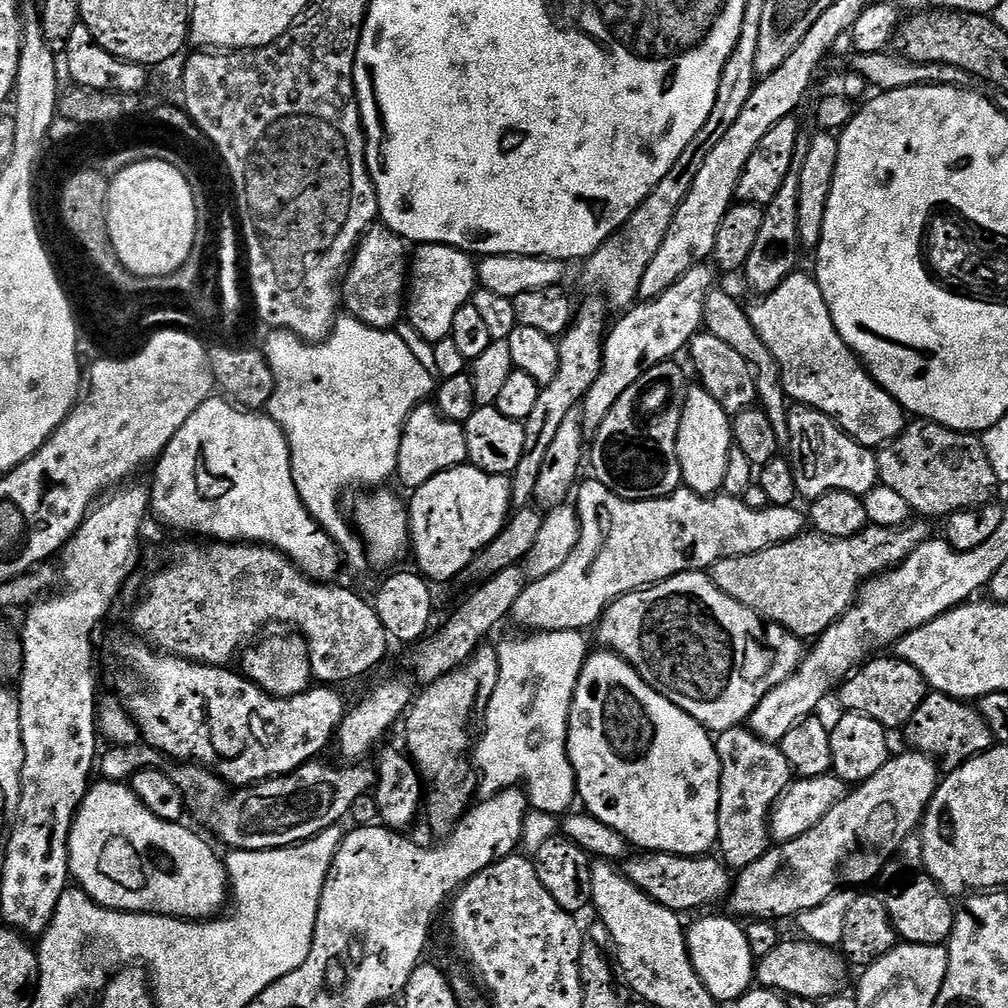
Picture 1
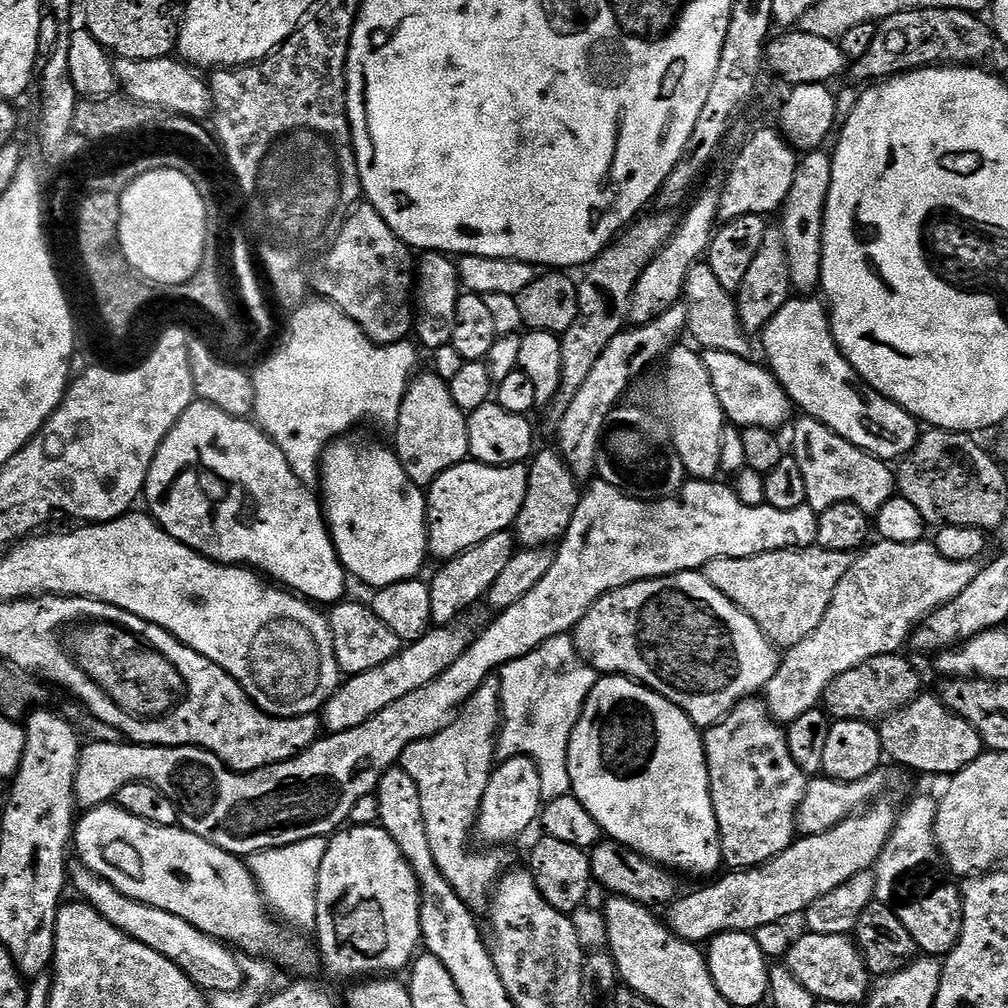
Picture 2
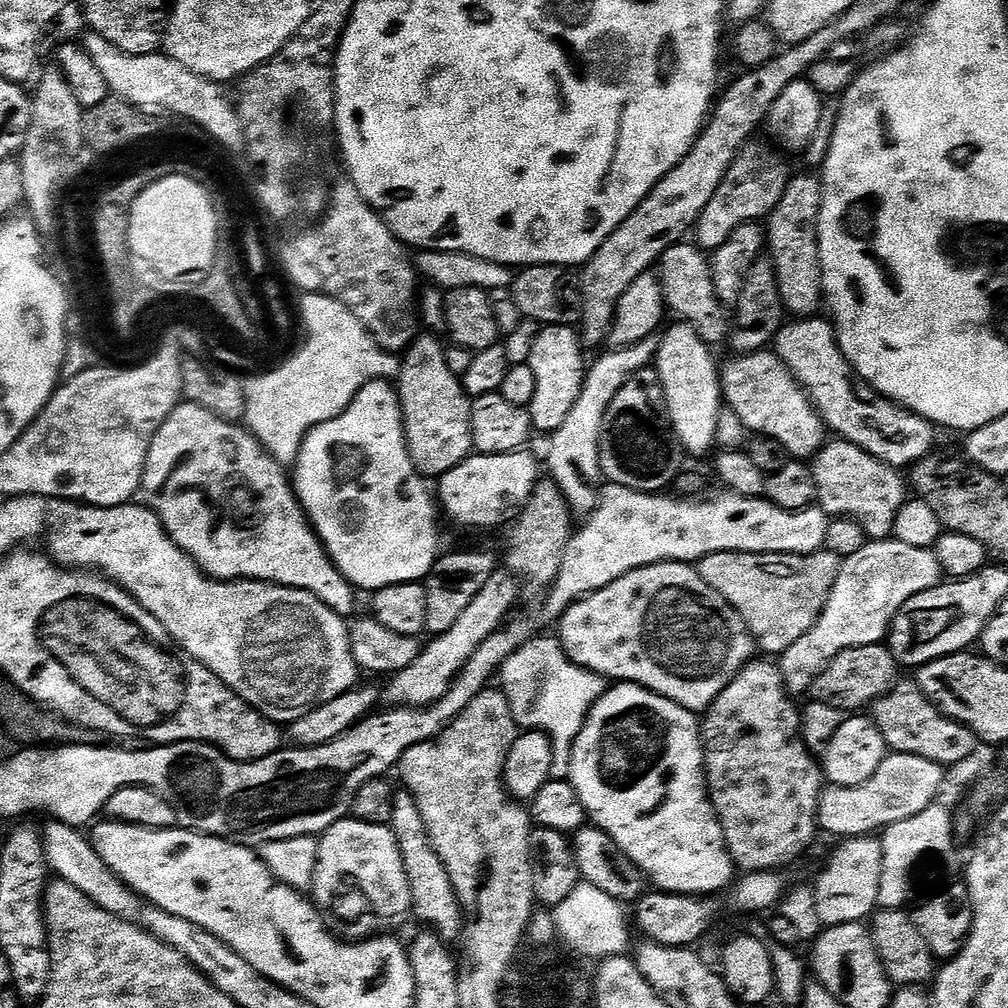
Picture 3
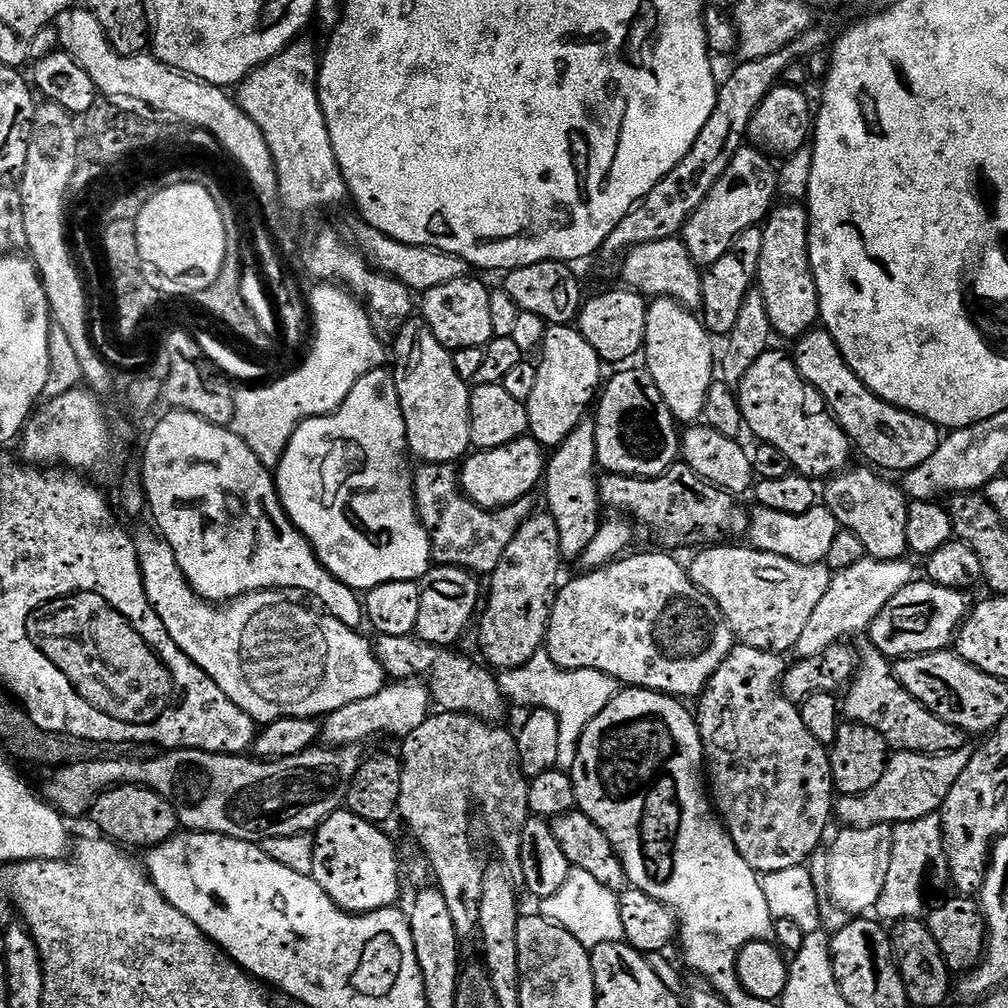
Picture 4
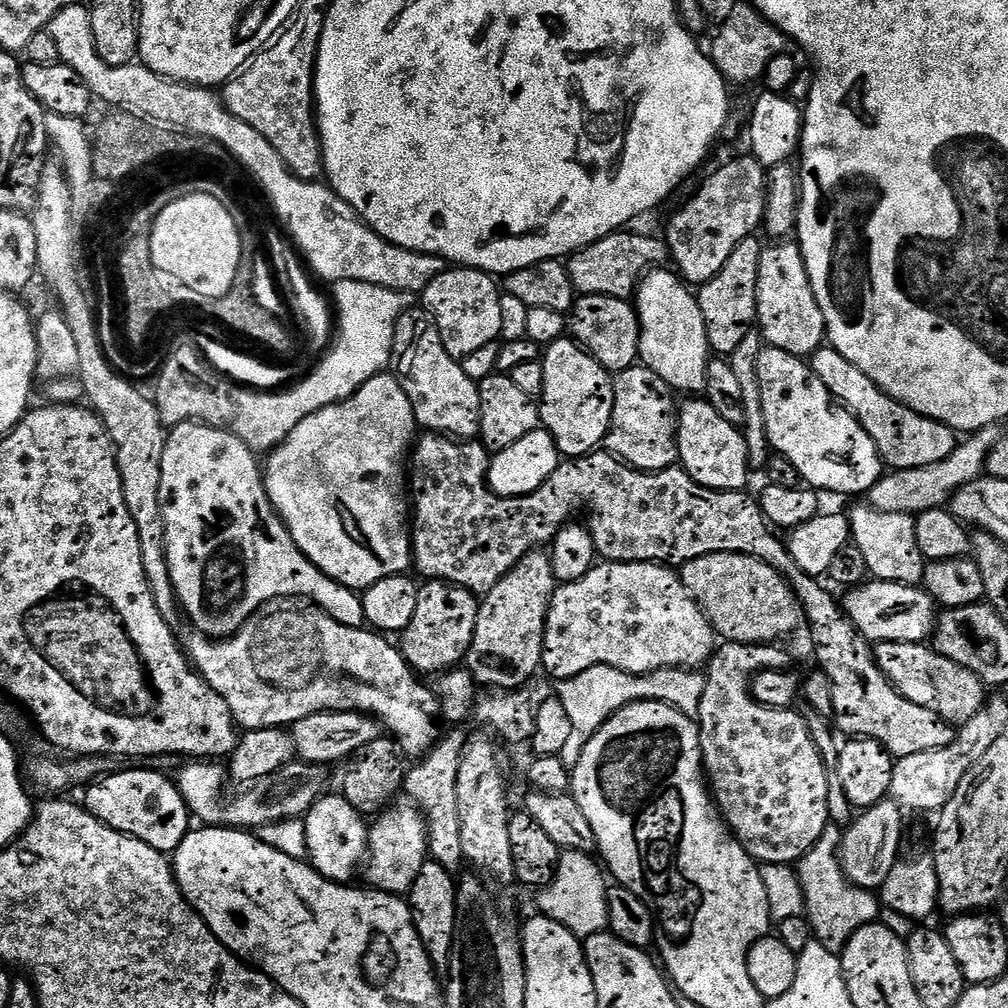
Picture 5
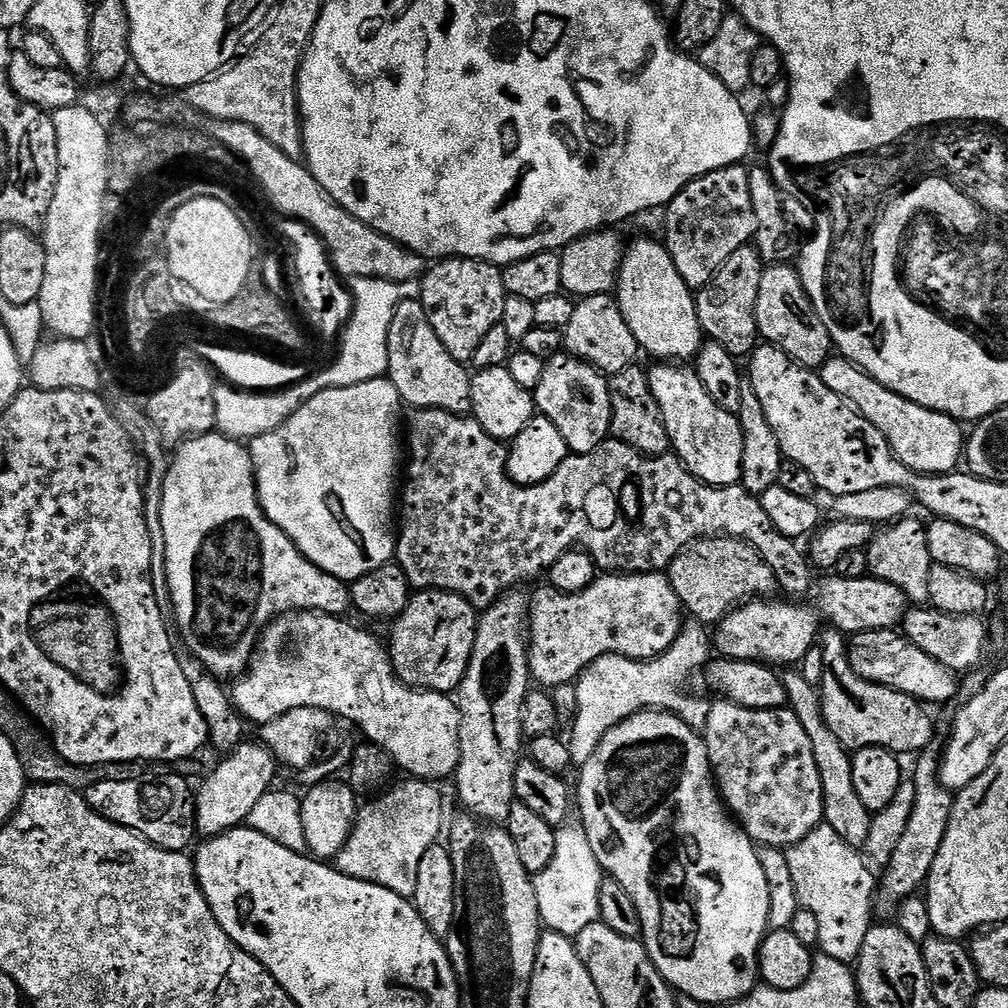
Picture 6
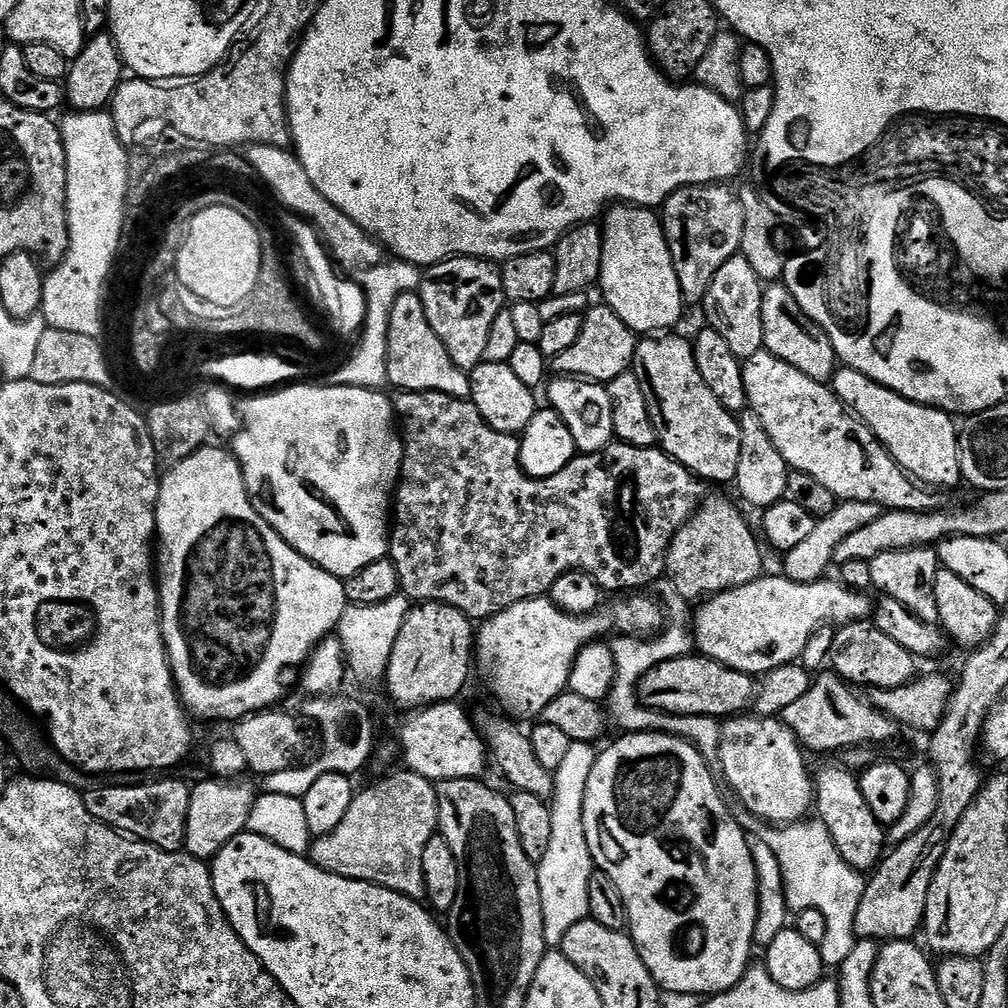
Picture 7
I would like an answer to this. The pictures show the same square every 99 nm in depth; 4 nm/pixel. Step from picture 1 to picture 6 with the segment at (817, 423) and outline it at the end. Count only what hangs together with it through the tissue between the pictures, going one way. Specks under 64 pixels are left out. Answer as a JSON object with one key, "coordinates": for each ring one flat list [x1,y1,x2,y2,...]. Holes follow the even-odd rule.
{"coordinates":[[901,518,881,527,868,545,868,571,882,582,890,582,902,590,909,602,916,606,928,604,930,598,930,570,932,559,928,549,928,530,925,521]]}

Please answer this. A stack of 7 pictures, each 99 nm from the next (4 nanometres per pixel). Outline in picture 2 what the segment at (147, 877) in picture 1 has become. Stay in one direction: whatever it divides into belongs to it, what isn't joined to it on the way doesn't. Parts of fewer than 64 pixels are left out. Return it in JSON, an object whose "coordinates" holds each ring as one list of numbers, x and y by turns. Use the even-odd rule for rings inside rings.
{"coordinates":[[112,802,89,808,83,815,79,817,74,828,74,852,75,855,76,852,80,855,79,863,106,882,110,882,119,892,126,894,126,898,158,906,158,910,166,910,170,914,178,914,178,918,186,918,190,926,235,949,242,948,250,952,251,957,273,956,268,958,292,972,300,972,296,974,308,974,315,964,317,966,317,953,313,949,312,952,308,949,307,942,299,940,296,936,287,936,283,932,285,929,270,915,260,887,252,877,252,869,241,857,230,854,206,842,206,838,198,838,198,834,188,832,179,826,167,828,154,822,146,822,142,818,134,818,134,814,117,808]]}

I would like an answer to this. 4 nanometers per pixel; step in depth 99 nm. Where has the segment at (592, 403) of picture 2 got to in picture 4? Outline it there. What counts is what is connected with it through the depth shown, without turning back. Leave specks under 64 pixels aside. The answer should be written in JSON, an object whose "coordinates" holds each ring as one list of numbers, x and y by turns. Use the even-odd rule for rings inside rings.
{"coordinates":[[592,422,580,424,572,431,570,438,562,442,551,453,546,464,546,485,548,484,548,505,546,511,558,526,560,549,565,561,579,561,594,542,602,523,600,489,598,487,598,465,596,463,596,425]]}

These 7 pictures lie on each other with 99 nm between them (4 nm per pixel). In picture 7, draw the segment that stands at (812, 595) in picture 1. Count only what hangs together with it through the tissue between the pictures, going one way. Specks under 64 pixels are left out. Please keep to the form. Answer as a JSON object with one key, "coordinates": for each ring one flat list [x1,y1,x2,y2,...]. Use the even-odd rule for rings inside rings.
{"coordinates":[[720,496,705,499,674,534,668,547,667,583,685,602,700,602,731,588,746,586,765,571,758,536,757,540,747,518,730,501]]}

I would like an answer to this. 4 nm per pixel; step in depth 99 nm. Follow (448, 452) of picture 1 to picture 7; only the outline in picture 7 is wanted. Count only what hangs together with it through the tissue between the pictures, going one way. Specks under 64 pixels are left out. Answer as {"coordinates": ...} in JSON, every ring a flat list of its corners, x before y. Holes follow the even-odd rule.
{"coordinates":[[419,291,402,294,390,310,388,326,388,384,401,392,441,392,454,398,469,399,472,377,450,358,446,346,434,334,434,326,426,318]]}

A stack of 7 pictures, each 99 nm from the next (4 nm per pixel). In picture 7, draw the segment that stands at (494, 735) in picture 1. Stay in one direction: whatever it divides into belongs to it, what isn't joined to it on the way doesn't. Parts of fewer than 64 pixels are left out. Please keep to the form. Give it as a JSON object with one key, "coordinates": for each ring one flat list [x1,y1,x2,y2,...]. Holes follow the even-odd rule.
{"coordinates":[[664,586,659,599,663,604,663,624,659,632,651,638,617,635,610,647,616,663,616,678,610,693,606,697,606,712,621,733,630,732,664,732,668,736,677,736,690,742,709,762,720,759,720,725,721,721,714,716,675,716,669,712,659,712,647,708,636,699,636,683,653,668,670,658,689,655,693,651,694,641,690,631,690,608,685,600,670,586]]}

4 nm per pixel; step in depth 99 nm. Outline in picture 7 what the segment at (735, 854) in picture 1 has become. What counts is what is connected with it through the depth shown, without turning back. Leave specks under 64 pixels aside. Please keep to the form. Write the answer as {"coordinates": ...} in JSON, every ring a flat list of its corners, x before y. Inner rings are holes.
{"coordinates":[[737,714,720,725,718,767,741,800,743,811,773,826,803,821,814,804,814,778,804,761,805,749,783,721,771,716]]}

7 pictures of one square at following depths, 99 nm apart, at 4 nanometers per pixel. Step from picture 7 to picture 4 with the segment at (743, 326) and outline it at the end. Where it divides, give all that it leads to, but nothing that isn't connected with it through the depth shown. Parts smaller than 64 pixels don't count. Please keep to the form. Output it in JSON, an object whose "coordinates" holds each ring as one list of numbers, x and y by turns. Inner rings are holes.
{"coordinates":[[763,227,747,228,718,258,718,262,707,265,702,272,702,319,705,328,716,338,727,338,738,323,738,314,742,311,746,296,754,291,757,283,758,262,762,258]]}

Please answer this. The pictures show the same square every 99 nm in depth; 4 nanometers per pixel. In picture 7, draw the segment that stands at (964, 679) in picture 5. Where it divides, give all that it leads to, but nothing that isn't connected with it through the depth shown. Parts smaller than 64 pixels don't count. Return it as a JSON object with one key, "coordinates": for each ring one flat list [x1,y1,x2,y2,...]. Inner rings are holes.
{"coordinates":[[854,620,851,624,841,624,833,631,831,671,853,686,871,690,897,688,909,684,917,675,916,664,918,665,917,657,902,650,898,642,893,642,888,635,882,634,882,630,878,630,878,626,868,620]]}

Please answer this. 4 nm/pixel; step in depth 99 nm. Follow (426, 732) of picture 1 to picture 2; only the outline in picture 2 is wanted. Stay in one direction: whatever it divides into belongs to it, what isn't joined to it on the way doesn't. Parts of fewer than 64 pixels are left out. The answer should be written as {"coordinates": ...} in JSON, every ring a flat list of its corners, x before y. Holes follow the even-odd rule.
{"coordinates":[[493,678,468,699,446,730,406,746,398,761,399,767,404,768,416,783,426,838,434,860,458,898,471,908,482,903,485,905,488,891,515,865,511,849,496,846,480,850,484,852,472,852,468,844,476,826,476,817,480,814,482,794,486,794,486,786,498,760,501,723,500,681]]}

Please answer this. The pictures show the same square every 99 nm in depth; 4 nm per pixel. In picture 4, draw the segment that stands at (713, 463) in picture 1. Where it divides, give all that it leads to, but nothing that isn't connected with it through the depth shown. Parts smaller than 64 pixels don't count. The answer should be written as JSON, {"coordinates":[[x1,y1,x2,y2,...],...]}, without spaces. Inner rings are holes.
{"coordinates":[[668,296,649,303,642,356,648,359,646,371,654,378,658,390,662,390,666,406,670,406,672,416,681,425,695,425,704,415,707,394,718,368,717,357,712,357,712,343,713,337,695,311]]}

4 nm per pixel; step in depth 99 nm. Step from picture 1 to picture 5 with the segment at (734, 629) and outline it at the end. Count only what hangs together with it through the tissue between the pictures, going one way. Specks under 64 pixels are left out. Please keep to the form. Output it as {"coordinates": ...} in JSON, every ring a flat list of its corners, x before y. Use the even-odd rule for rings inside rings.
{"coordinates":[[600,562,586,574,586,578,578,578,578,582,560,584,556,593,552,596,550,610,546,618,546,630,544,631,544,645,542,646,542,658,540,659,543,671,549,672,556,682,569,680,594,666,614,666,614,670,626,670,635,676,641,676,647,672,657,672,659,668,686,668,689,670,699,669,707,665,711,660,714,649,718,644,718,637,712,631,712,623,706,618,706,614,694,602,694,598,686,590,686,586,680,580,679,575,671,567,663,563,658,564,617,564,615,562]]}

